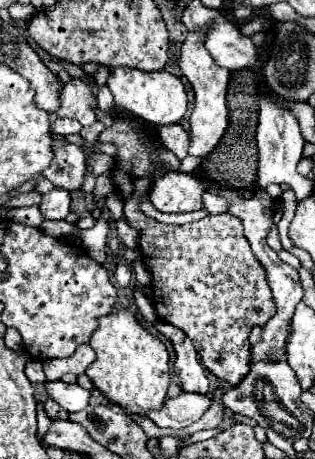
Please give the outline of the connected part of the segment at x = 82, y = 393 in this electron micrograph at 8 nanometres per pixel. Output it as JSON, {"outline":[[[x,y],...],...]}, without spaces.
{"outline":[[[60,380],[46,382],[46,394],[48,394],[48,398],[58,402],[68,412],[78,412],[78,410],[86,408],[88,400],[90,400],[88,390],[84,390],[76,384],[64,384]]]}

